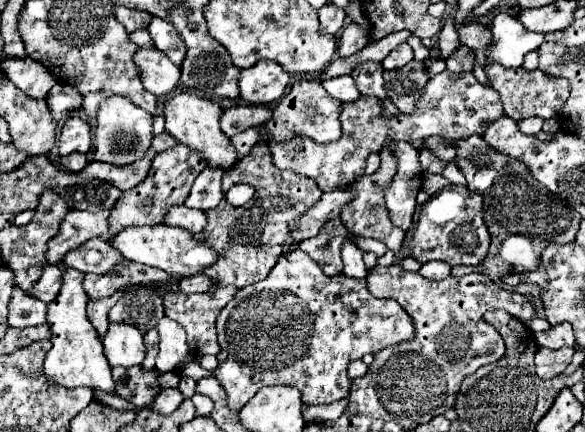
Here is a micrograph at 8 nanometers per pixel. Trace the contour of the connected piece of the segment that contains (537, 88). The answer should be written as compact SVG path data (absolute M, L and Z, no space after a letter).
M487 61L485 73L491 81L491 87L501 95L505 115L515 121L527 119L527 117L541 117L541 119L557 117L563 109L565 99L569 97L569 81L567 79L551 77L539 69L529 73L529 71L523 71L521 67L519 69L505 69L493 61Z

